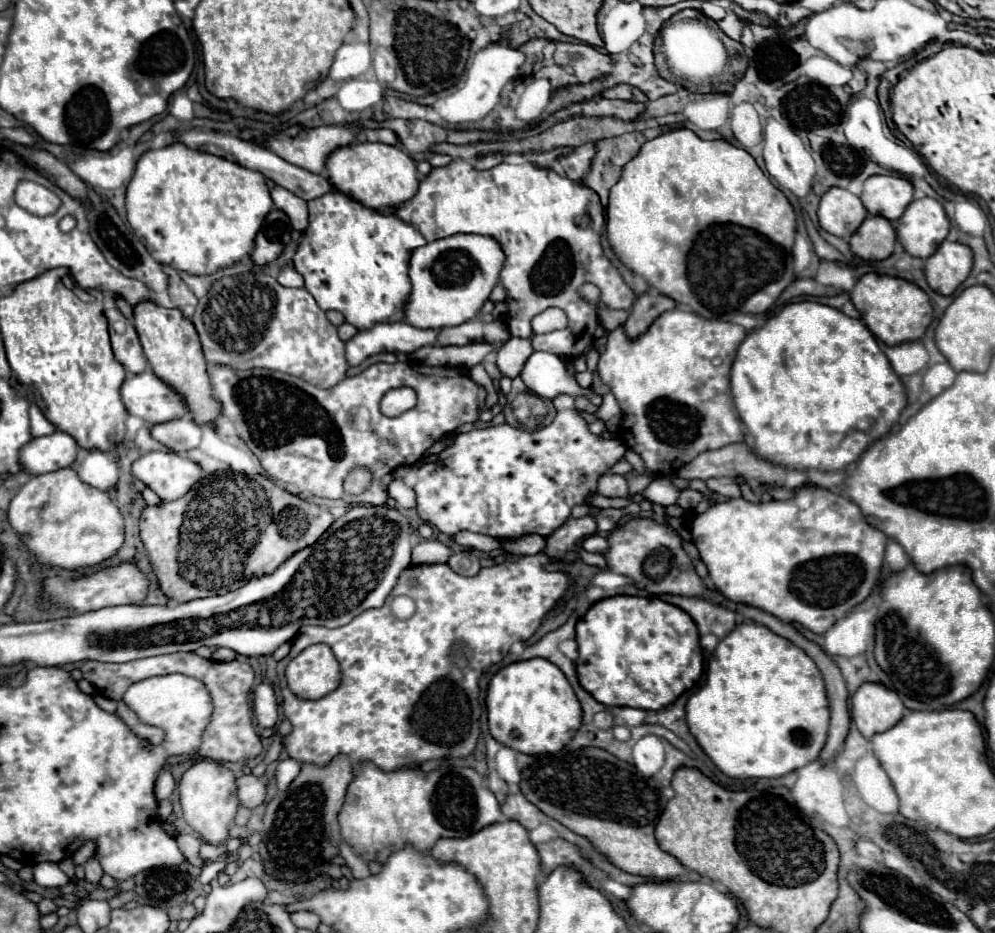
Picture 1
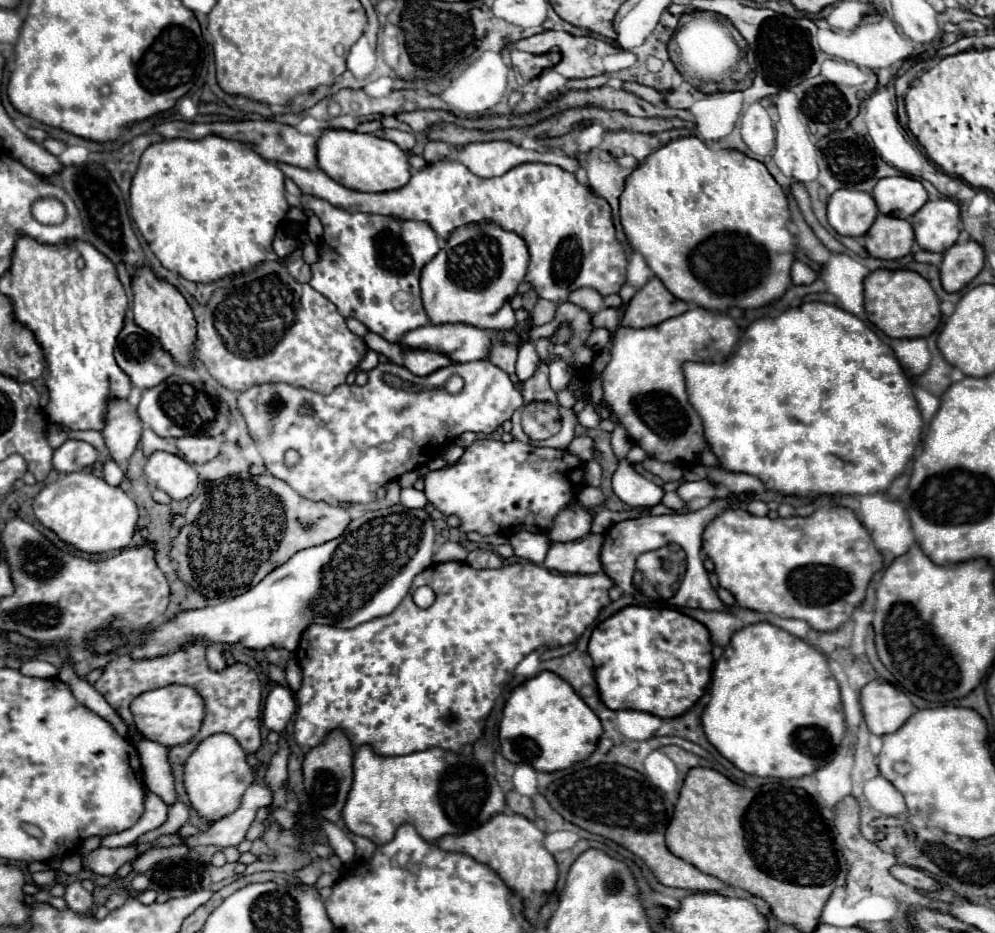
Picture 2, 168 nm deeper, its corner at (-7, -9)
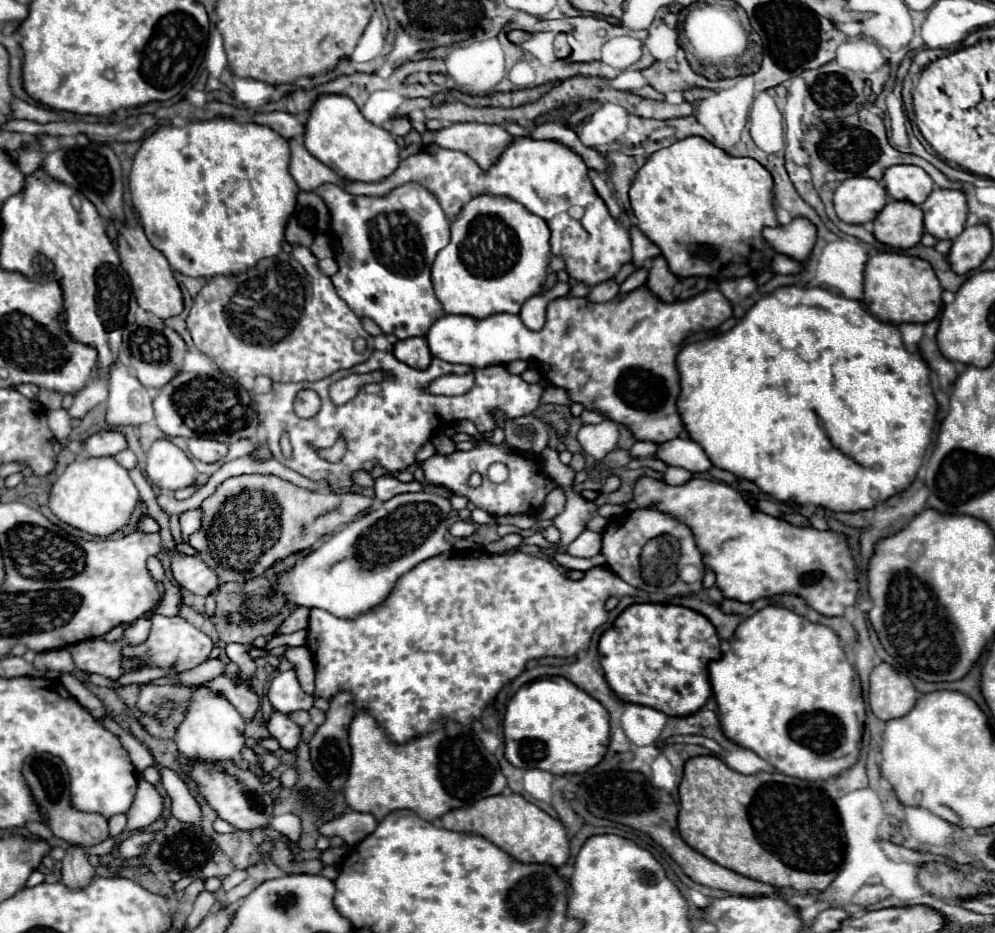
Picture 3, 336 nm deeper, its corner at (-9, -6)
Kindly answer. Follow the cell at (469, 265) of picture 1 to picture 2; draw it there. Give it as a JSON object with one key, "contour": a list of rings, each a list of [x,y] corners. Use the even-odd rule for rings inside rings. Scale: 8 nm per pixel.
{"contour":[[[480,222],[456,228],[446,246],[424,266],[420,288],[424,308],[434,324],[472,324],[478,328],[516,328],[510,300],[524,282],[528,270],[528,244],[516,232],[504,232],[498,224]]]}

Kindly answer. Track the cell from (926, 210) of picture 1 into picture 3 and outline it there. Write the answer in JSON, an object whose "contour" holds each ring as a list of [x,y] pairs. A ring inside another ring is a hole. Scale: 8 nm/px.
{"contour":[[[934,189],[920,207],[924,211],[924,231],[934,239],[954,241],[962,233],[968,215],[962,191]]]}

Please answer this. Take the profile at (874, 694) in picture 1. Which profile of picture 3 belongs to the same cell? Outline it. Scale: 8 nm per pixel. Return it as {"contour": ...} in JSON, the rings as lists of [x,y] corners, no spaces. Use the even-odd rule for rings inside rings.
{"contour":[[[880,663],[870,673],[868,705],[880,721],[904,717],[916,705],[918,697],[920,693],[914,689],[912,681],[892,665]]]}

